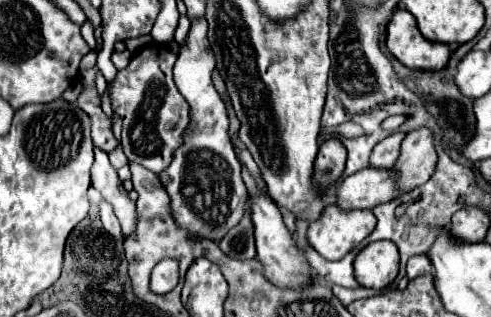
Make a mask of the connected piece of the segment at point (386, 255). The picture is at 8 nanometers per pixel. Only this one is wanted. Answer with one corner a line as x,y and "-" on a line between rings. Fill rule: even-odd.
375,241
359,251
353,263
359,285
385,289
399,273
399,253
393,241

